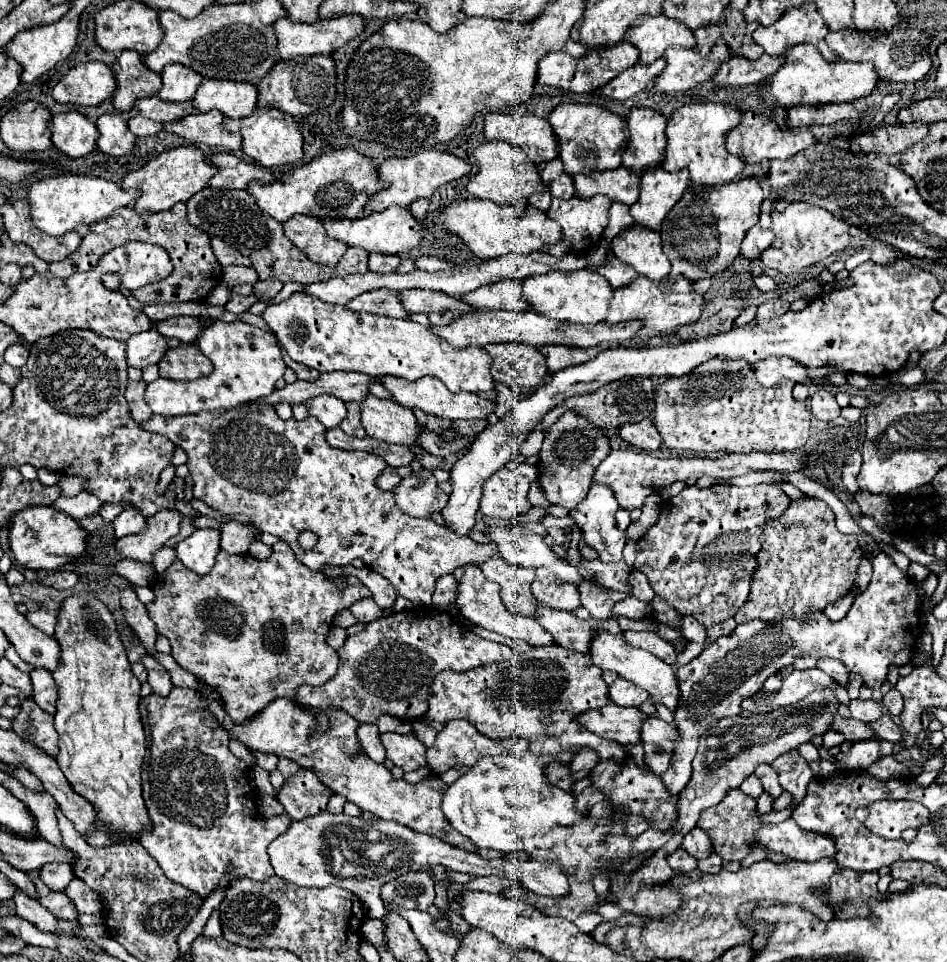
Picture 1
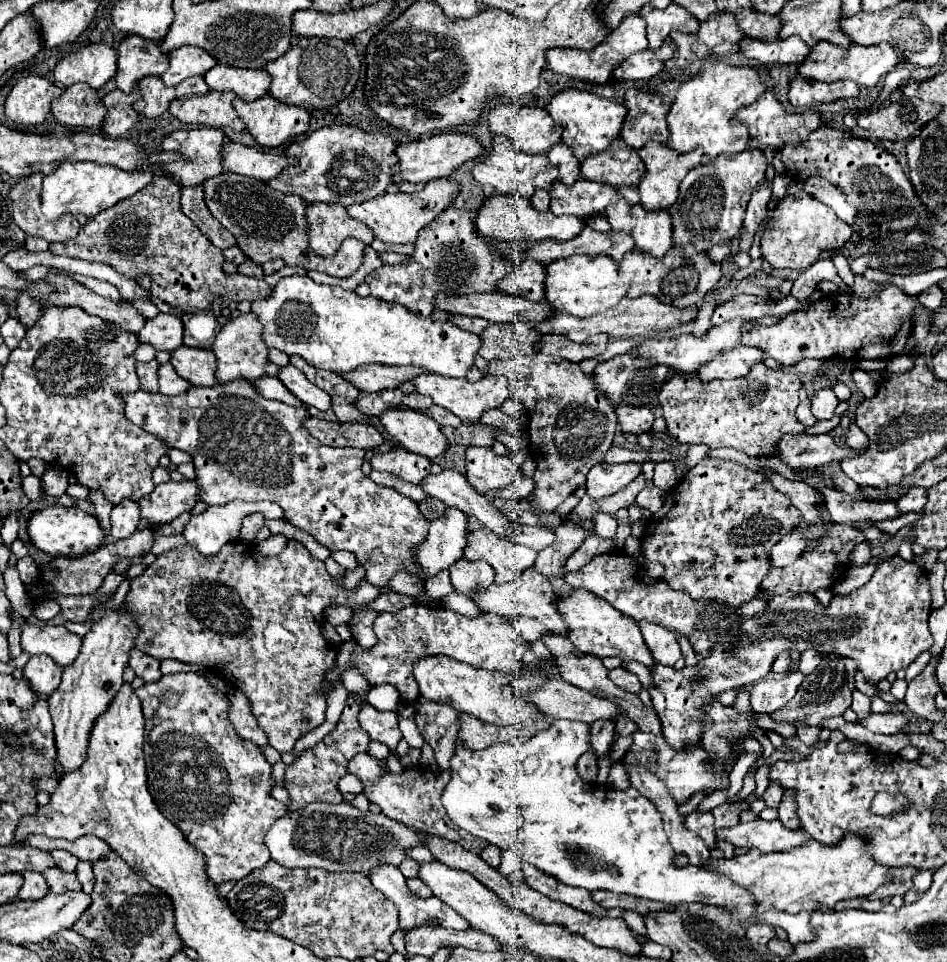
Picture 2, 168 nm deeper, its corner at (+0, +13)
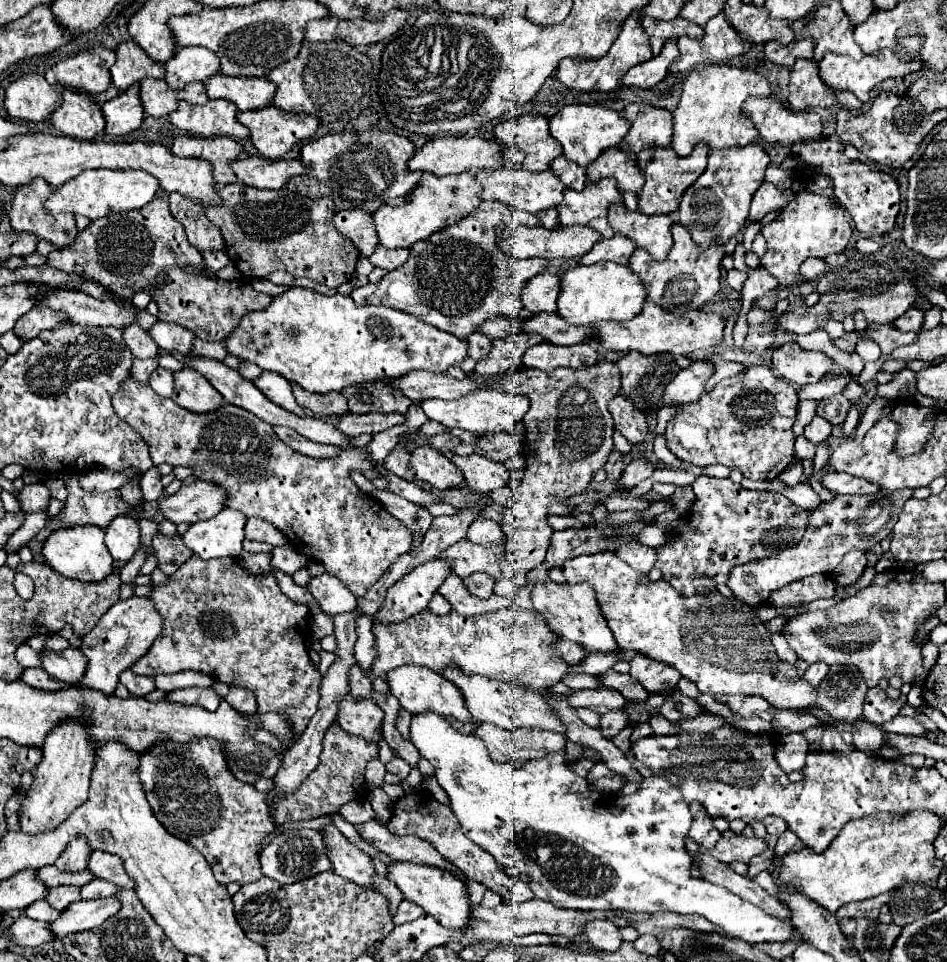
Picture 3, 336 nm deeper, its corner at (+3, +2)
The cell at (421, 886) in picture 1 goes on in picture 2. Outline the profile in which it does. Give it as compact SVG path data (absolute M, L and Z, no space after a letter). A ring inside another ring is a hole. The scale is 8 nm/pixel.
M417 878L407 880L407 886L409 886L409 890L411 890L415 896L419 896L419 898L429 898L429 896L431 896L431 890L427 890L427 886L423 886L423 882L419 882Z

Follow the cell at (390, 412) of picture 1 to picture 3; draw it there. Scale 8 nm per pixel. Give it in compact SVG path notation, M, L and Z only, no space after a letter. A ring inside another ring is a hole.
M416 445L410 451L410 469L416 479L428 481L434 489L448 489L464 483L462 473L452 465L452 461L428 445Z

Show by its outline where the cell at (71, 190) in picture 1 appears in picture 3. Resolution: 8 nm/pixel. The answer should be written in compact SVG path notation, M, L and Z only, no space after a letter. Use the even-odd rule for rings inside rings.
M84 171L78 177L70 179L68 183L56 187L50 197L44 203L46 213L72 213L88 217L90 221L96 221L100 217L106 217L108 213L120 213L120 211L132 211L144 207L148 201L154 199L158 189L158 181L148 175L146 171Z

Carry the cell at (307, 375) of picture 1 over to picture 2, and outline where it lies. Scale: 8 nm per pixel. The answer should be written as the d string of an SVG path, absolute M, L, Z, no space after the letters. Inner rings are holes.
M291 356L291 364L299 368L309 382L313 382L315 386L319 386L331 396L331 408L341 422L365 420L365 416L359 410L355 410L355 398L359 390L351 382L347 382L343 376L329 370L315 370L307 362L303 362L303 358L297 356Z

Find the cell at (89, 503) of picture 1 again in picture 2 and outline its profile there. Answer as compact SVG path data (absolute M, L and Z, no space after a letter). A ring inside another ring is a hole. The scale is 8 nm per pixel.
M33 474L21 480L21 488L23 488L23 492L25 492L25 496L27 496L29 500L39 500L39 498L43 498L43 490L41 490L41 486L39 486L39 478L33 476Z

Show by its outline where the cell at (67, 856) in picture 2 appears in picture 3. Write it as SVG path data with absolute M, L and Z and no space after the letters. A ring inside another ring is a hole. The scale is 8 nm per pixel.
M74 839L68 843L68 847L64 849L64 853L56 859L56 867L60 871L68 871L68 873L76 873L80 869L86 869L86 861L90 855L90 847L86 845L86 839Z

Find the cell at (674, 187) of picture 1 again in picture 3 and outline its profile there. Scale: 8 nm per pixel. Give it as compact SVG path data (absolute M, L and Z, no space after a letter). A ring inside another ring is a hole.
M696 145L692 155L688 157L678 157L676 153L672 153L670 147L644 149L638 155L638 167L646 177L646 185L638 195L638 211L646 215L654 215L654 213L666 215L676 211L684 189L688 189L688 185L692 185L696 177L700 177L700 173L706 169L706 161L708 161L708 147L704 145Z

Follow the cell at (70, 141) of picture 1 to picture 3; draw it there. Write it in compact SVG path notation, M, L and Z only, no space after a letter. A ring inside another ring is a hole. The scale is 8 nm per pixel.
M66 89L62 97L62 105L50 117L58 131L74 139L94 139L96 135L104 135L106 121L92 95Z

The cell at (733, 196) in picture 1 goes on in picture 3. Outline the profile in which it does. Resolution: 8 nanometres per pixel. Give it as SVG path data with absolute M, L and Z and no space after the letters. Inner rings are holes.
M752 143L740 149L722 149L710 151L708 167L704 173L684 191L678 207L678 223L688 227L692 241L700 249L708 249L712 243L724 245L734 237L748 219L748 209L752 195L764 183L764 171L770 163L766 151Z

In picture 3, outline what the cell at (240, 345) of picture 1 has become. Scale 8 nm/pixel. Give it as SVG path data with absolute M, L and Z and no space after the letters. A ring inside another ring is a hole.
M158 367L152 377L150 377L150 387L160 395L160 397L172 397L174 383L172 383L172 371L166 371Z

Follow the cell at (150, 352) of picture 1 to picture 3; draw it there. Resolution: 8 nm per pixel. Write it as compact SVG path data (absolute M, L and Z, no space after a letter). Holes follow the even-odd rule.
M156 321L148 333L160 349L170 353L187 354L194 341L194 335L188 329L164 321Z

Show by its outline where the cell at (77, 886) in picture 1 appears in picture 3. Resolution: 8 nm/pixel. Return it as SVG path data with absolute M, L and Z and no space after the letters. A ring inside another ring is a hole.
M92 879L88 885L80 887L82 899L100 899L100 897L112 897L118 891L116 885L104 881L104 879Z

